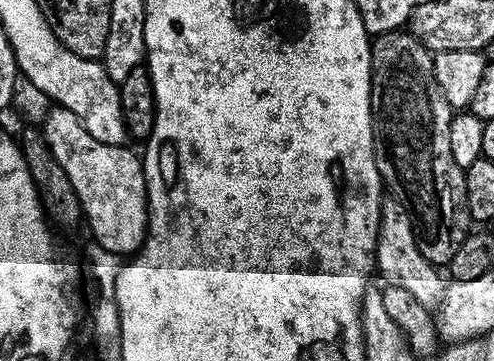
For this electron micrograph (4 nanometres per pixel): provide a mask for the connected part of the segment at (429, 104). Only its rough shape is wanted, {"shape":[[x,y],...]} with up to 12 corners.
{"shape":[[409,30],[373,36],[383,184],[402,182],[420,253],[472,230],[452,108]]}

